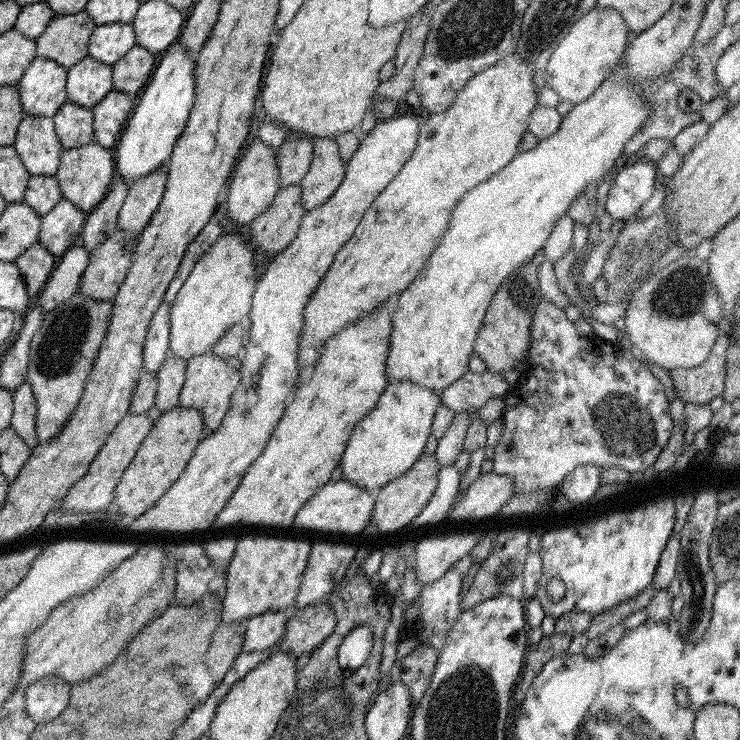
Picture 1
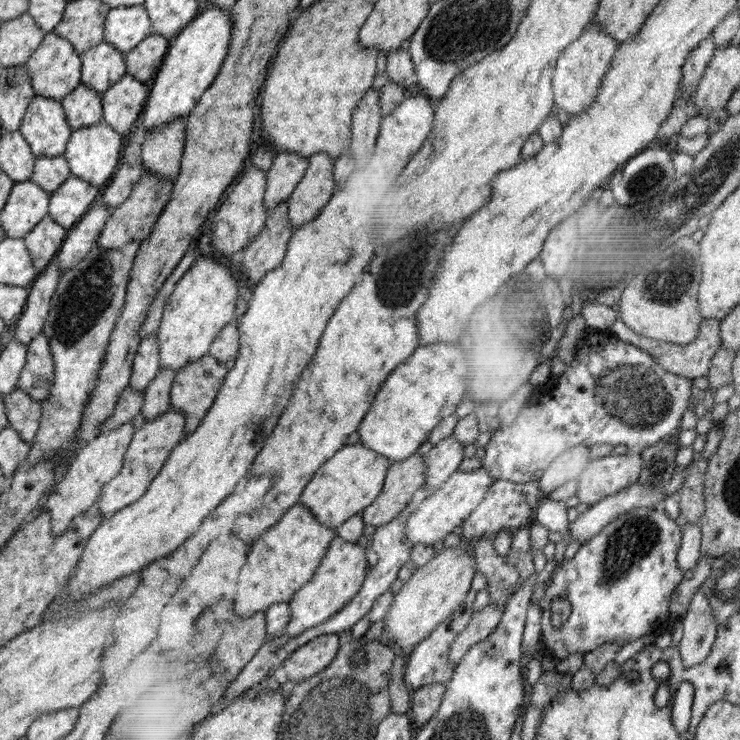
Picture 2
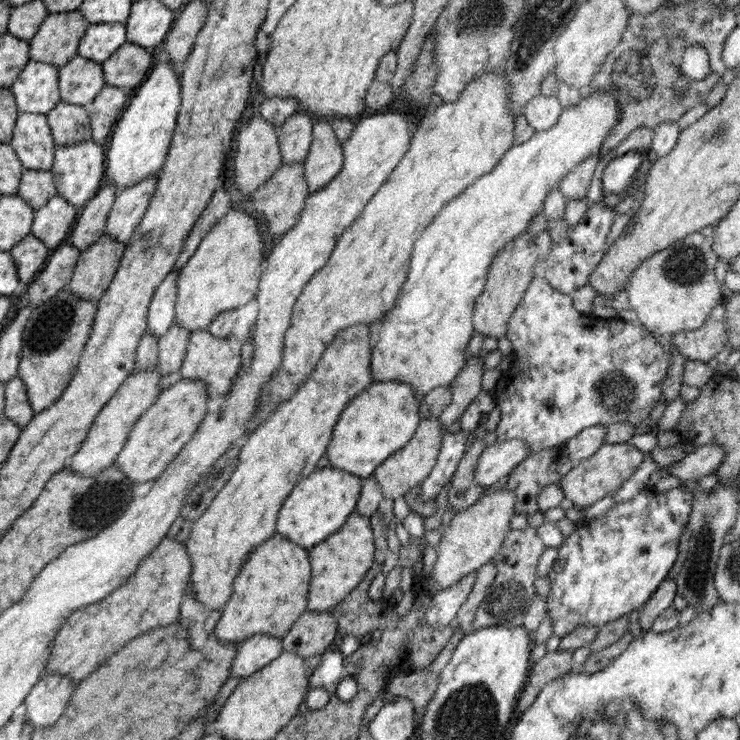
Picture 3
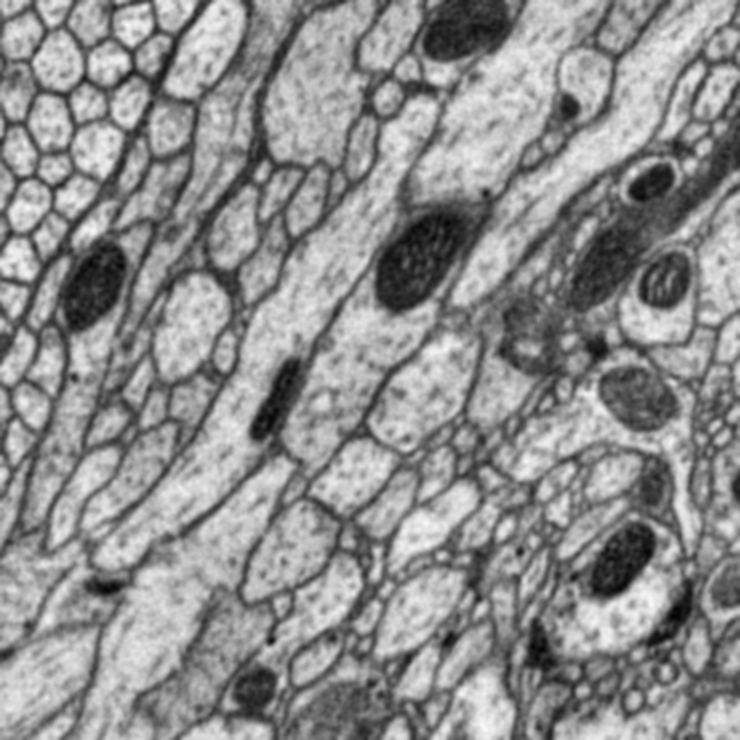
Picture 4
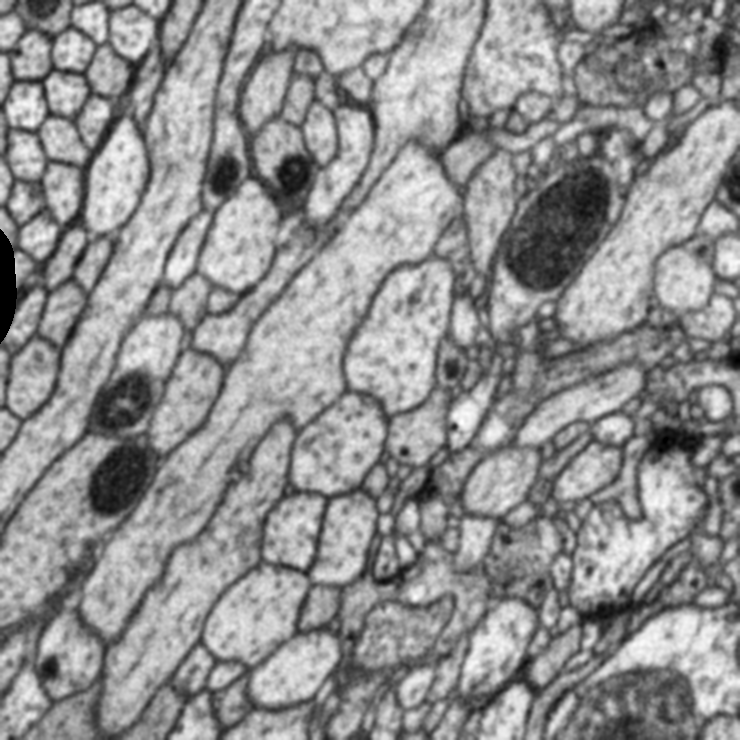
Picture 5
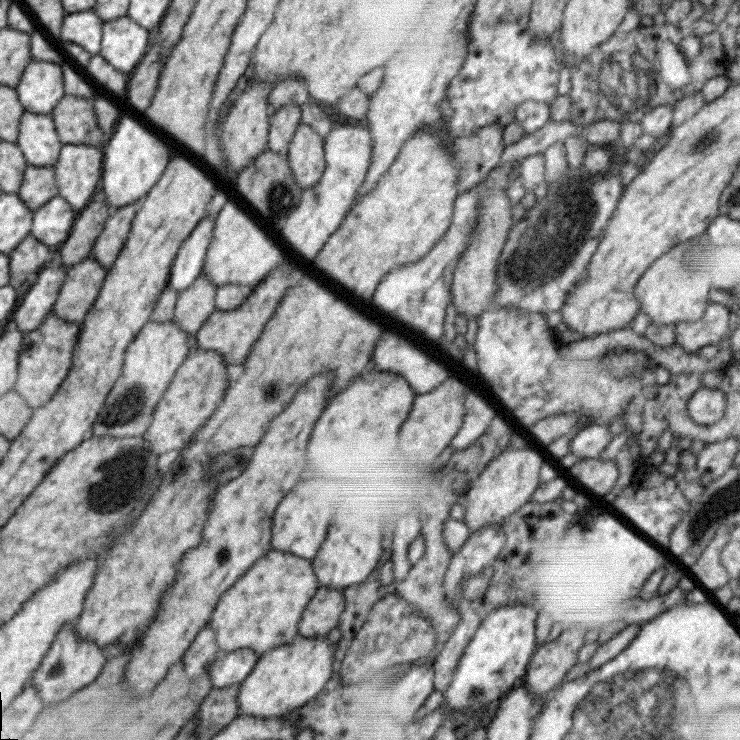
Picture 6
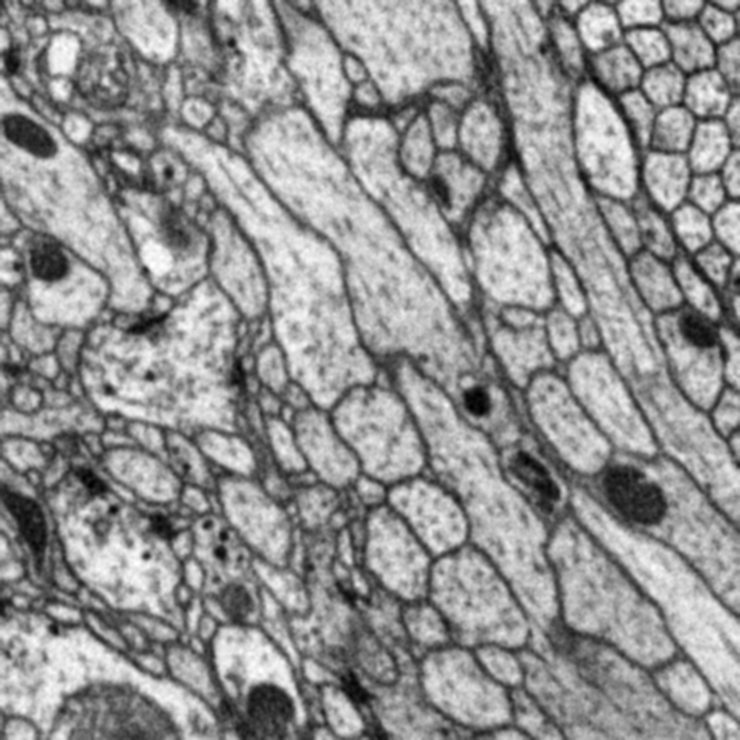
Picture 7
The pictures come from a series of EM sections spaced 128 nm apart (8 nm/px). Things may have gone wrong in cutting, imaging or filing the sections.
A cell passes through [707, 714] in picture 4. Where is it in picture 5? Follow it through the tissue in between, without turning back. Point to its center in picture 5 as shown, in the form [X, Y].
[724, 739]

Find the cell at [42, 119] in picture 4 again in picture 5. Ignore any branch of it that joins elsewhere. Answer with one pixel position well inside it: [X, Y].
[26, 157]

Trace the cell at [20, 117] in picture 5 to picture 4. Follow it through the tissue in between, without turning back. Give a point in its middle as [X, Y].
[60, 64]

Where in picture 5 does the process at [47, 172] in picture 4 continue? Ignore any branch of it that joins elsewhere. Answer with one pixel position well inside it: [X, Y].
[27, 201]

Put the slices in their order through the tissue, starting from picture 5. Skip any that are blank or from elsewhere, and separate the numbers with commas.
5, 6, 7, 3, 1, 2, 4

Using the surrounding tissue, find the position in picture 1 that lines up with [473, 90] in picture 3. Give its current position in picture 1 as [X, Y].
[474, 97]

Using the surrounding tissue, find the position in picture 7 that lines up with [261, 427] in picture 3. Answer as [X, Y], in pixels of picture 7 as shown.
[478, 427]

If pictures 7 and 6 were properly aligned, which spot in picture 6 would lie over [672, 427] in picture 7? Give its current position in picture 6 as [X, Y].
[73, 421]

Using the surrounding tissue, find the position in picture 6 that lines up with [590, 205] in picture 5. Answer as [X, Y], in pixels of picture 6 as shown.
[584, 212]

